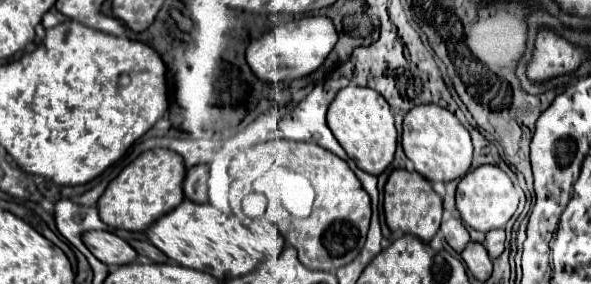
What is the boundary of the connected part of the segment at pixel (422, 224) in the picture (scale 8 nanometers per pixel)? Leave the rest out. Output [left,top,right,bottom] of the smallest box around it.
[384,169,442,243]

